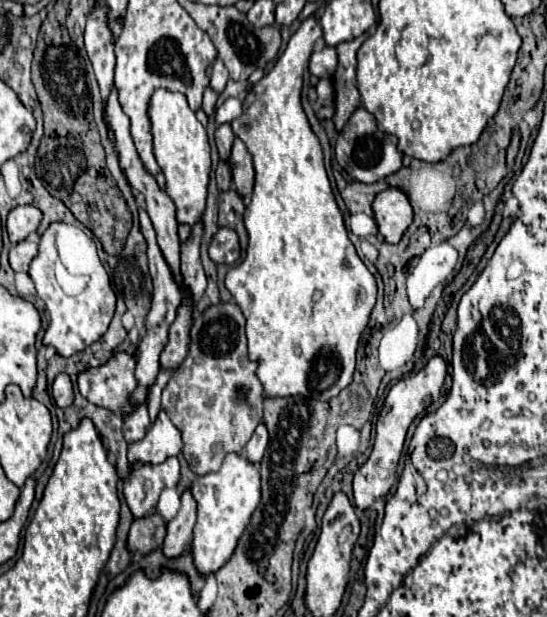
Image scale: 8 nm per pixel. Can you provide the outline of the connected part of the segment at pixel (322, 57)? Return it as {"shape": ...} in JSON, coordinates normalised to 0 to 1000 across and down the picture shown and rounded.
{"shape":[[[590,76],[569,89],[565,115],[569,122],[583,128],[605,128],[616,112],[616,79],[612,76]]]}

